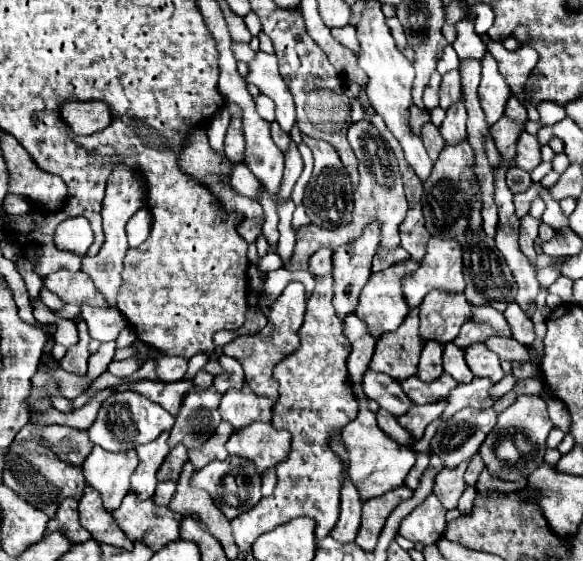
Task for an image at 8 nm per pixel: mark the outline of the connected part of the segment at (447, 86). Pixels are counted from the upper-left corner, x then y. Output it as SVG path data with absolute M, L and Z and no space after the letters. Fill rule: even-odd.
M459 71L445 73L441 79L441 89L439 89L439 105L443 109L449 109L449 105L453 105L453 101L457 101L459 95L461 95Z

